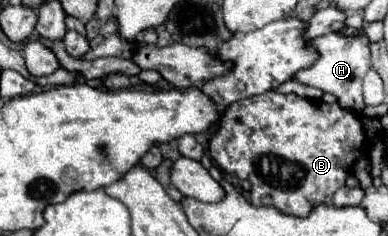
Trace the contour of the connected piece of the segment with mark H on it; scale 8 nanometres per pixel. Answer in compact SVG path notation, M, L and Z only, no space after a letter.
M333 32L327 36L319 36L313 40L315 48L319 48L321 58L307 70L297 72L295 80L307 86L321 88L323 92L335 94L339 98L339 106L347 108L349 112L361 114L365 104L363 104L363 94L361 94L361 82L367 70L371 68L371 50L369 50L369 38L363 34L357 36L345 36L341 32Z

